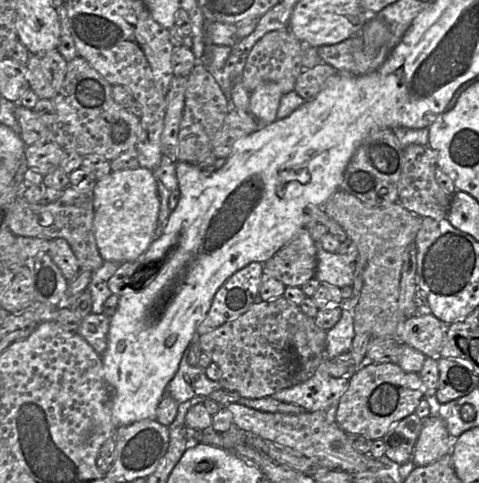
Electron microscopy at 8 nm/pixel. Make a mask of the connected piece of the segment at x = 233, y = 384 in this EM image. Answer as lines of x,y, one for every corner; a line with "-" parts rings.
284,296
254,302
238,318
198,335
197,342
220,368
222,388
249,399
272,394
309,379
325,359
327,331
319,328
315,318
305,315
299,305

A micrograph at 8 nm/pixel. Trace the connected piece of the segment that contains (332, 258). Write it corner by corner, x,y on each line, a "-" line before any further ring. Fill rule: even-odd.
317,243
317,267
315,277
321,283
339,288
352,286
354,282
353,264
346,263
338,253
331,253

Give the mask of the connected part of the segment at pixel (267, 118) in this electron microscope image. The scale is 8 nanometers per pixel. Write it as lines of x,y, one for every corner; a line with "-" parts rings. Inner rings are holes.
264,82
250,92
250,114
262,125
269,125
277,120
277,112
283,92
278,84

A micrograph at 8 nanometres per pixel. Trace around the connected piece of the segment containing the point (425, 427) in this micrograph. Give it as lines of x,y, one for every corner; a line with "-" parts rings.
432,413
423,420
422,427
412,455
415,467
423,467
433,463
450,453
454,441
447,431
445,422

